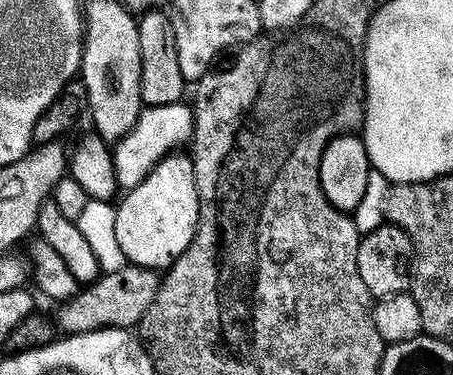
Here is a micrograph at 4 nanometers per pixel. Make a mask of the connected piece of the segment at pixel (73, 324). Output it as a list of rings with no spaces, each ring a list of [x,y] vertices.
[[[126,265],[117,271],[106,271],[70,299],[64,300],[57,311],[55,327],[65,335],[82,335],[85,331],[101,331],[104,327],[133,329],[147,313],[155,299],[159,275],[156,270]]]

